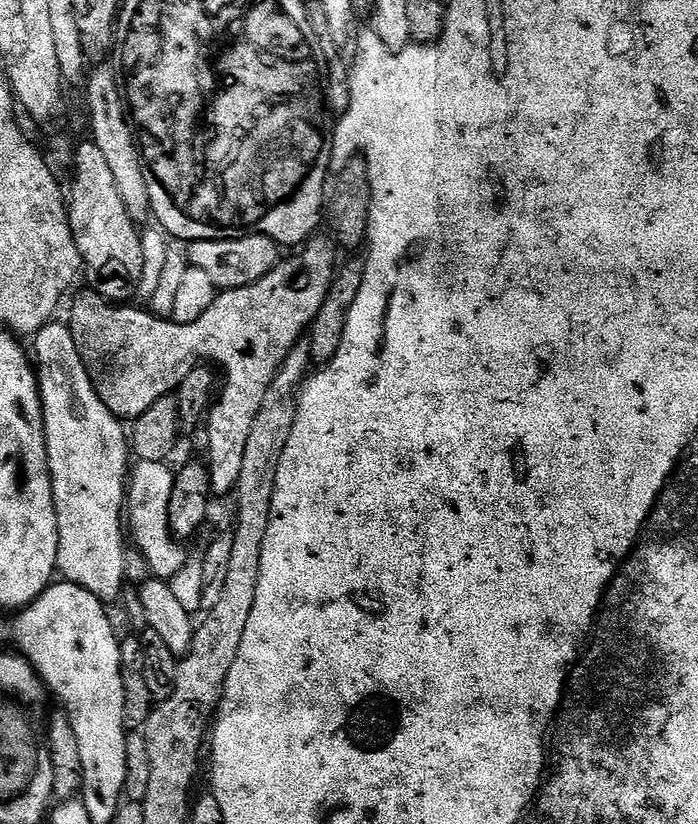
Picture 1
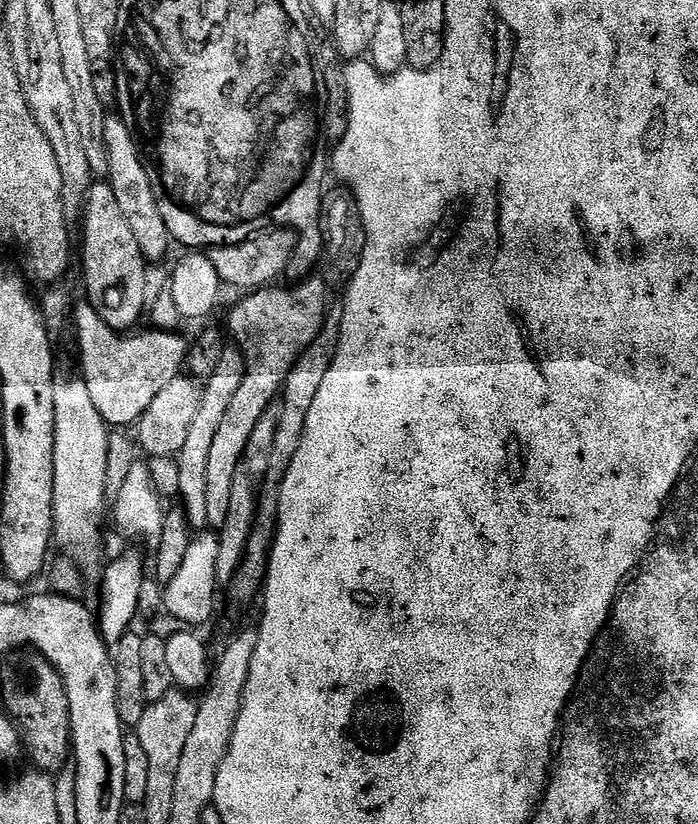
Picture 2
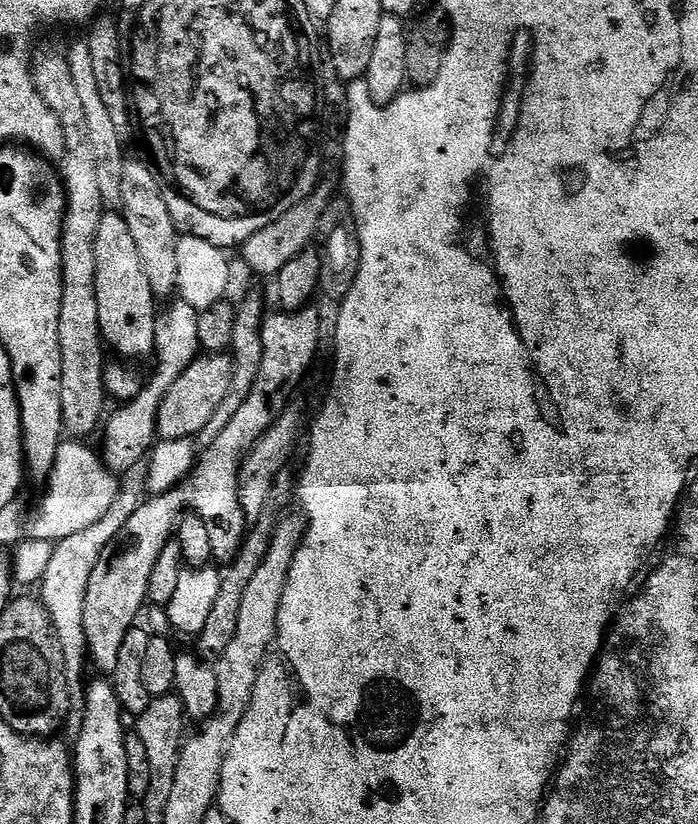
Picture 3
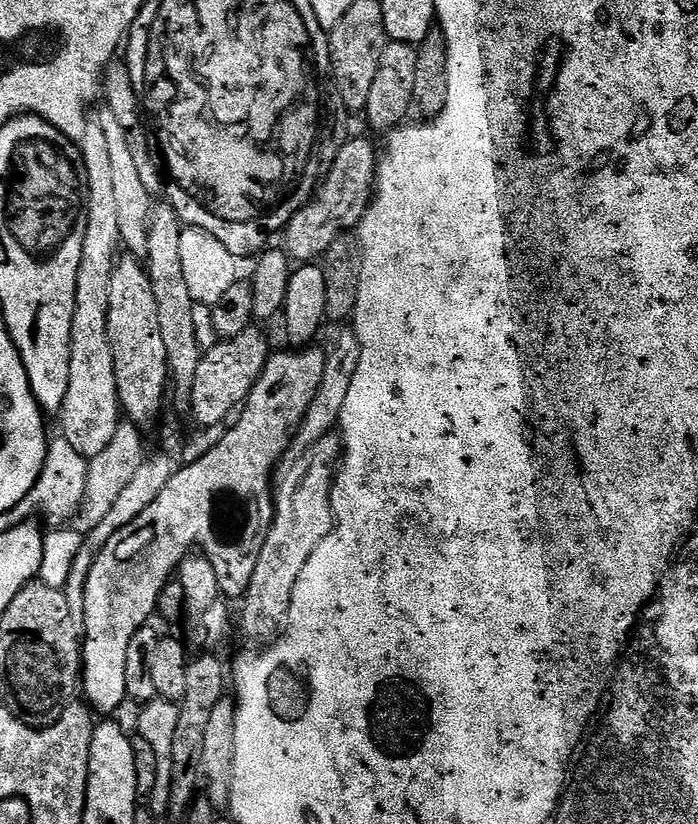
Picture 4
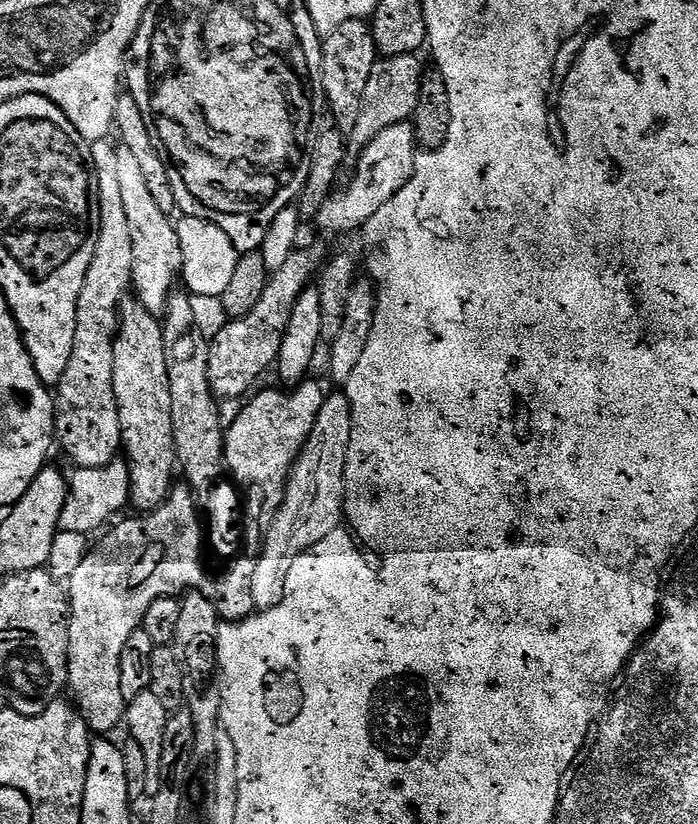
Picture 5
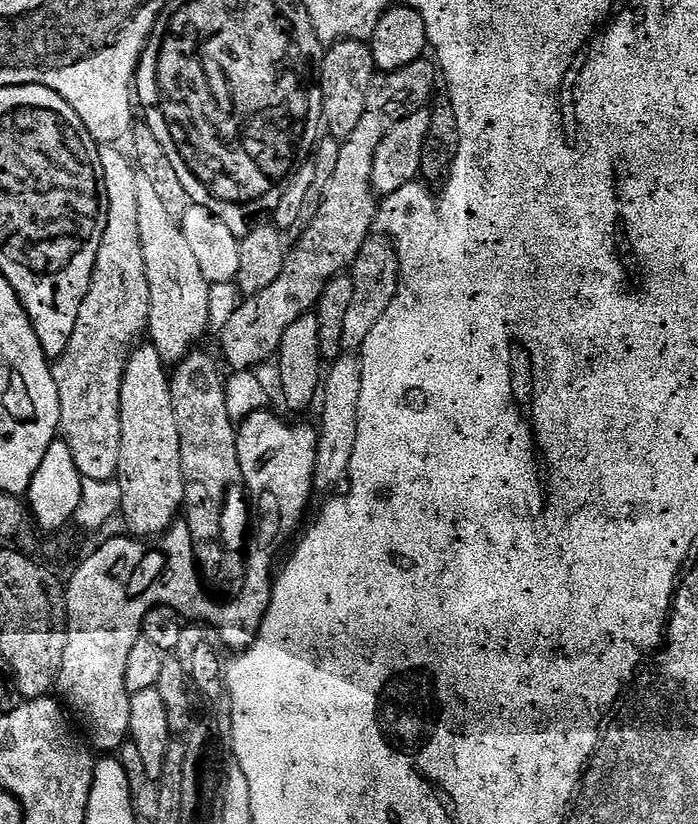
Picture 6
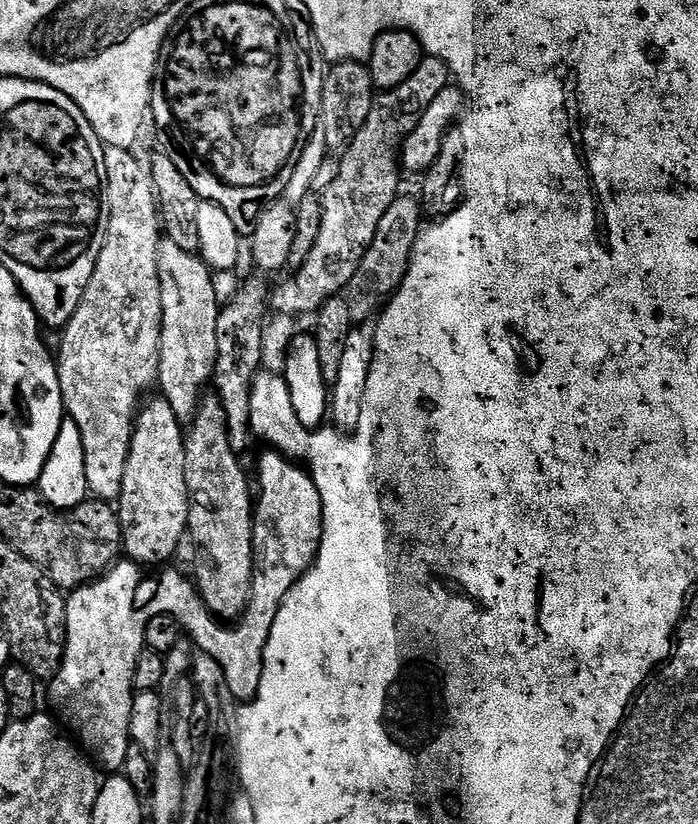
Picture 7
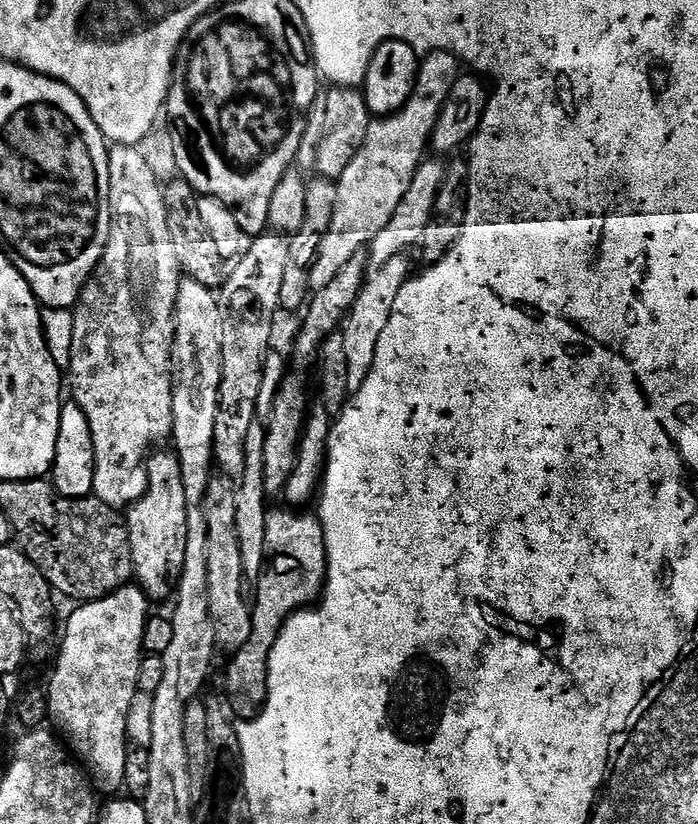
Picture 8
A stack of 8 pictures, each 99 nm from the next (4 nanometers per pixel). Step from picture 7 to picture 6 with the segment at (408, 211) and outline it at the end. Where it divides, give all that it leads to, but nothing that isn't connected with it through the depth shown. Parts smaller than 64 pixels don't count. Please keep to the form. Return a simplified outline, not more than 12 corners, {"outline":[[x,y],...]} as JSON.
{"outline":[[369,236],[350,269],[354,298],[342,329],[359,350],[400,288],[396,245]]}

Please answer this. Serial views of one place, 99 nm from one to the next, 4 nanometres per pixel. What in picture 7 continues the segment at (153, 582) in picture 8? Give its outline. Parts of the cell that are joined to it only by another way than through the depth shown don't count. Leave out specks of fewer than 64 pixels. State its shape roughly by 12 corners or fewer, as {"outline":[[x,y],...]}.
{"outline":[[137,411],[122,474],[122,552],[164,566],[188,530],[185,429]]}

